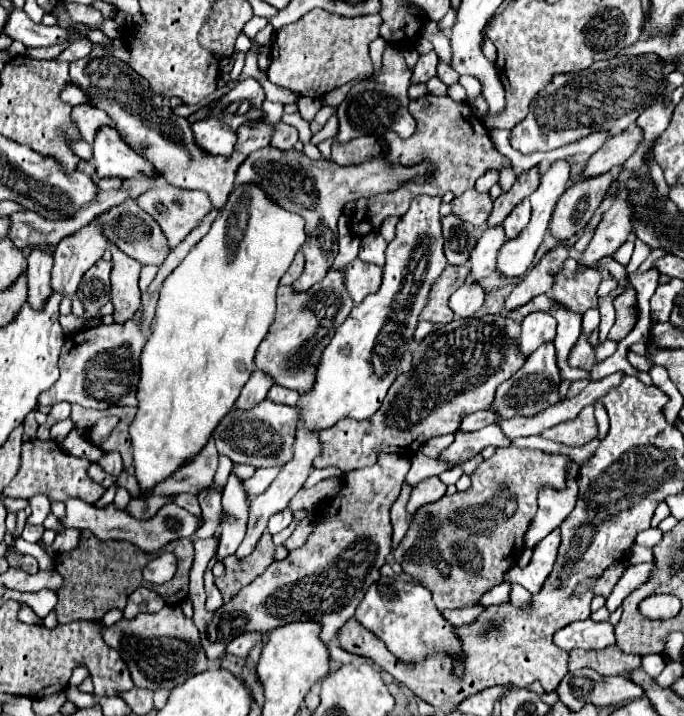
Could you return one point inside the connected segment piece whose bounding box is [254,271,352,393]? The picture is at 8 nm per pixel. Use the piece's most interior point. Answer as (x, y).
(305, 320)

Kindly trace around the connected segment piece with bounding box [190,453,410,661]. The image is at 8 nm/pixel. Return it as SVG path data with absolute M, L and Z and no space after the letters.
M380 453L374 465L344 475L344 487L338 491L338 495L318 507L318 523L308 535L306 543L288 551L282 561L274 561L252 581L252 585L240 589L236 597L212 613L208 613L205 607L203 576L218 542L212 537L196 539L196 559L190 569L190 599L194 603L192 619L200 631L206 657L210 661L220 659L228 641L246 631L268 633L292 621L320 621L324 641L334 639L342 625L354 617L354 611L364 599L368 587L378 581L380 567L386 563L386 557L392 551L390 507L396 501L408 471L408 457L398 453Z

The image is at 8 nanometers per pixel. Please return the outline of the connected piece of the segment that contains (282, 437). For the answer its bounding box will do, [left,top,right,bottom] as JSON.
[216,401,300,467]

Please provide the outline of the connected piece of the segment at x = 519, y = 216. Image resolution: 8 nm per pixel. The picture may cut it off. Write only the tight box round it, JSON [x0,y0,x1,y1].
[504,199,530,239]

